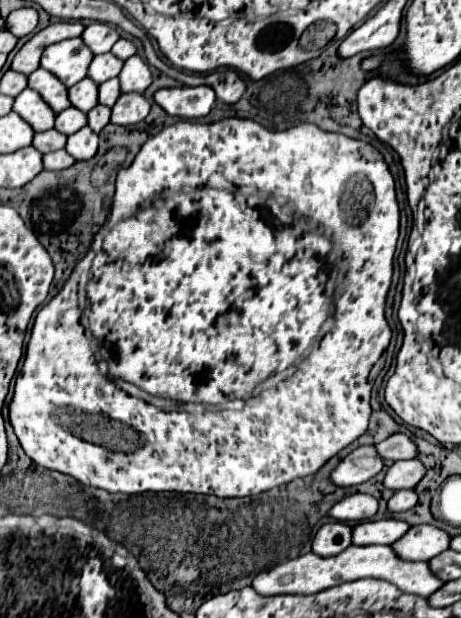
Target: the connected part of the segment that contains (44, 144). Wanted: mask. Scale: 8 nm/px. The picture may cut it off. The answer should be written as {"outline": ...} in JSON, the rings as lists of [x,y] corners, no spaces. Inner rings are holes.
{"outline":[[[56,129],[42,131],[42,133],[36,133],[36,135],[34,135],[32,145],[34,145],[34,147],[38,147],[38,151],[40,151],[40,153],[58,151],[58,149],[64,149],[64,145],[66,145],[66,135],[58,133]]]}

